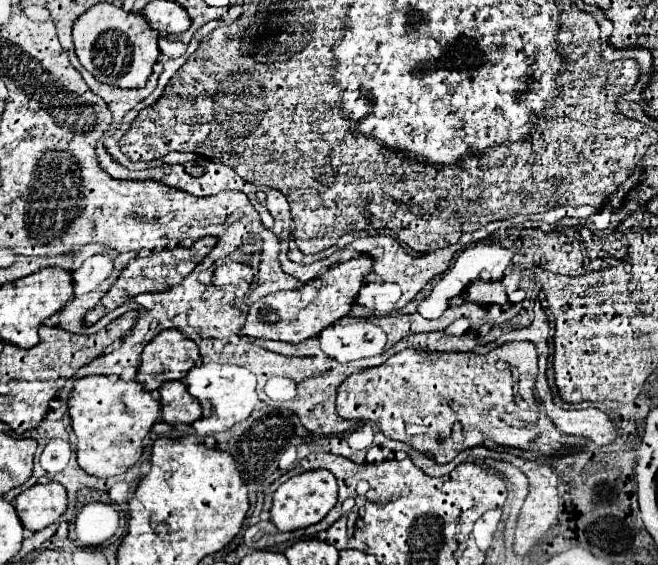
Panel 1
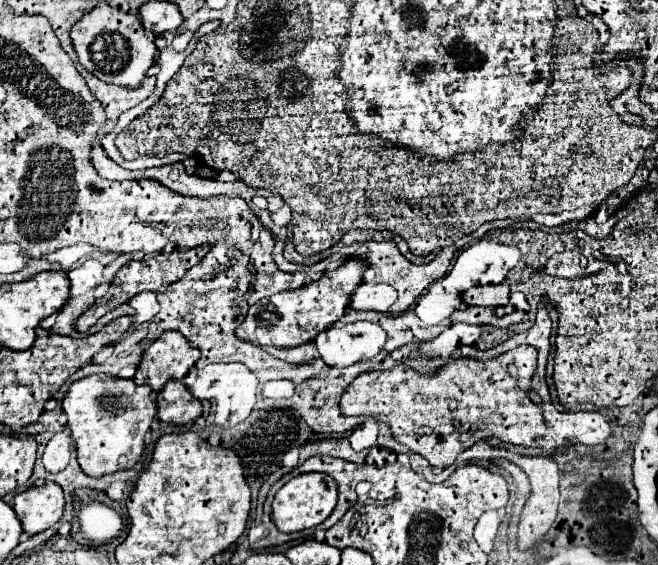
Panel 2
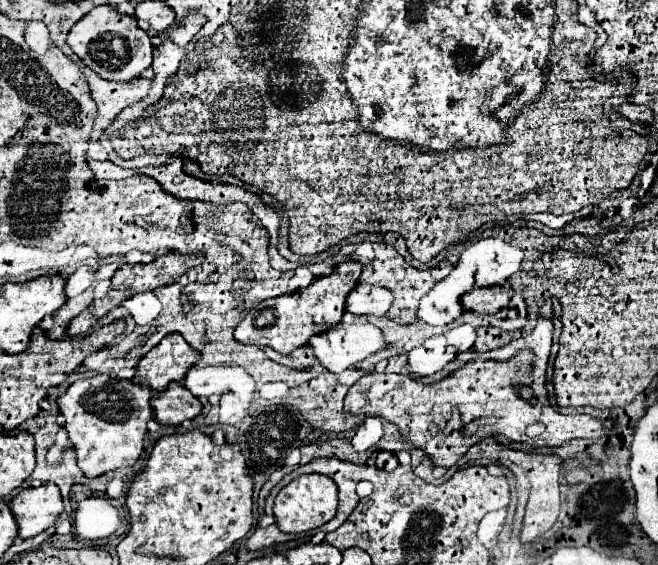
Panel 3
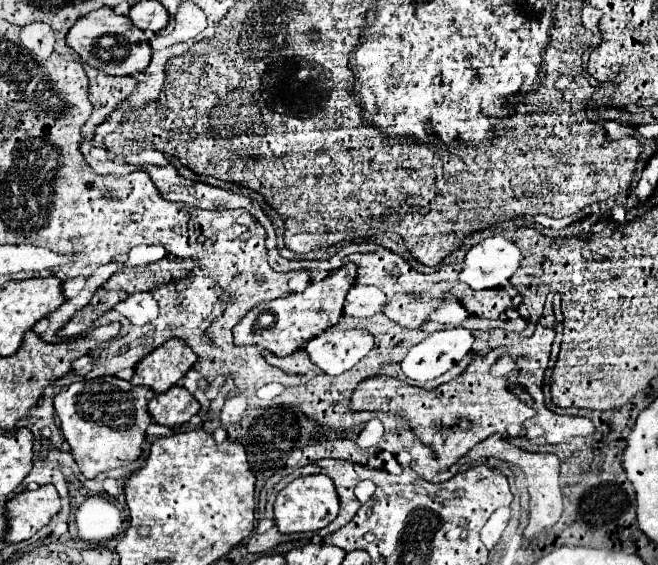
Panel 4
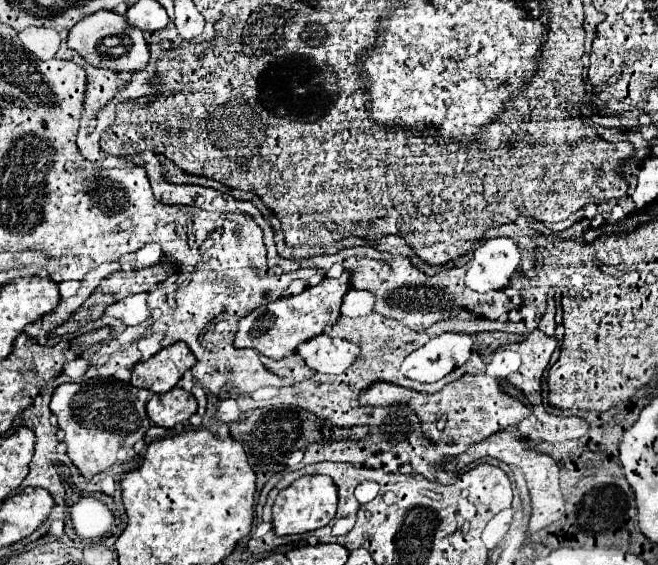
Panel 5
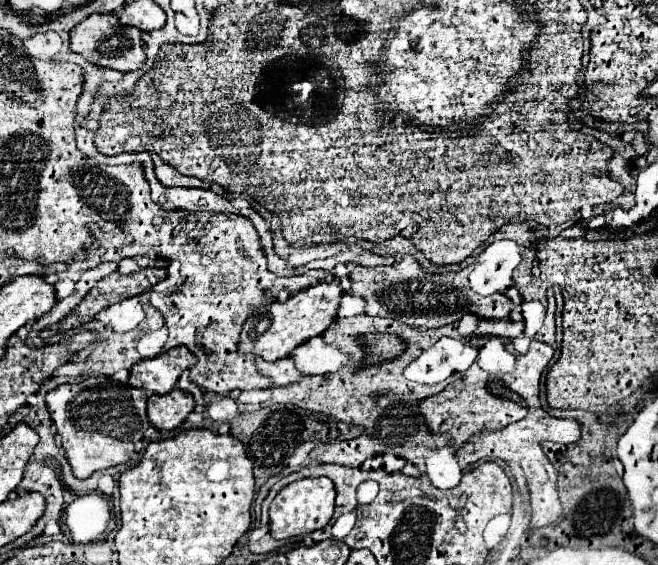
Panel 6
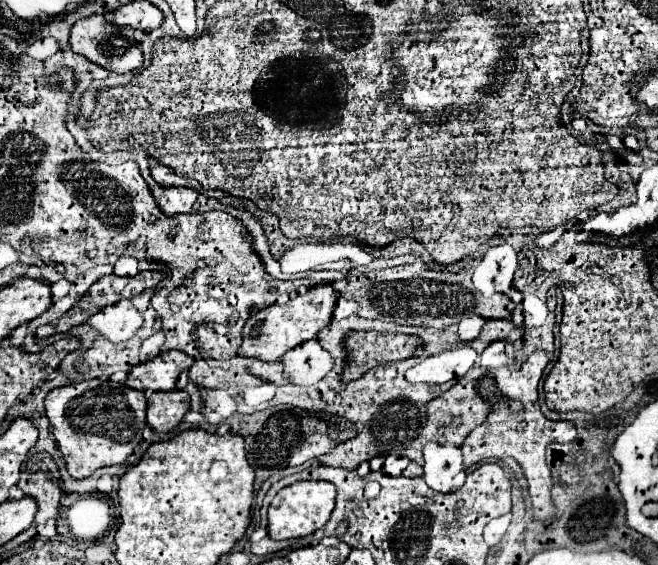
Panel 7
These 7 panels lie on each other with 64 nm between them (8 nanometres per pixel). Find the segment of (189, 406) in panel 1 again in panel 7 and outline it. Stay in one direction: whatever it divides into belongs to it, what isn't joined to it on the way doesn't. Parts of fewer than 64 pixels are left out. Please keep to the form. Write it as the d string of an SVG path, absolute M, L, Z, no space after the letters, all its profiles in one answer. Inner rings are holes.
M184 390L170 392L154 392L148 398L146 420L156 432L170 432L176 428L184 414L190 410L190 396Z

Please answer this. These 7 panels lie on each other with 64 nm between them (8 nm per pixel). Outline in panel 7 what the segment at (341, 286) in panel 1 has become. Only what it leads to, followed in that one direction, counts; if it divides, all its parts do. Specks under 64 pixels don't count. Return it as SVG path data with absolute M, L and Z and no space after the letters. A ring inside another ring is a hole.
M322 284L322 286L310 288L306 294L290 298L284 306L272 304L262 308L260 312L252 314L248 322L244 324L244 342L238 354L260 358L262 362L280 360L288 350L296 348L298 344L306 340L316 338L318 332L330 324L336 302L338 302L338 292L330 284Z

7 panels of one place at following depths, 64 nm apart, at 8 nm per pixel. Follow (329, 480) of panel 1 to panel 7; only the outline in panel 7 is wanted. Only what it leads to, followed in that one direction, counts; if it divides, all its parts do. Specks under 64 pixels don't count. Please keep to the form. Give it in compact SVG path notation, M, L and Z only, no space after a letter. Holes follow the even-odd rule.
M326 480L294 482L282 488L274 496L268 508L268 536L272 540L288 540L316 532L330 520L330 514L334 510L334 498L336 498L336 488L332 482Z

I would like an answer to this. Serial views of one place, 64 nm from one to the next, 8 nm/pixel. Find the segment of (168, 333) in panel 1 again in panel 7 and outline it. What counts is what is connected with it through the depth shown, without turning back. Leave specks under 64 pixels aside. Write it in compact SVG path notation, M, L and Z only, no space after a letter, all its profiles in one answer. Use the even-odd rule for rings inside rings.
M180 350L160 352L154 360L134 366L128 374L126 384L136 390L168 392L168 390L174 390L180 372L188 370L192 364L194 364L194 358Z

